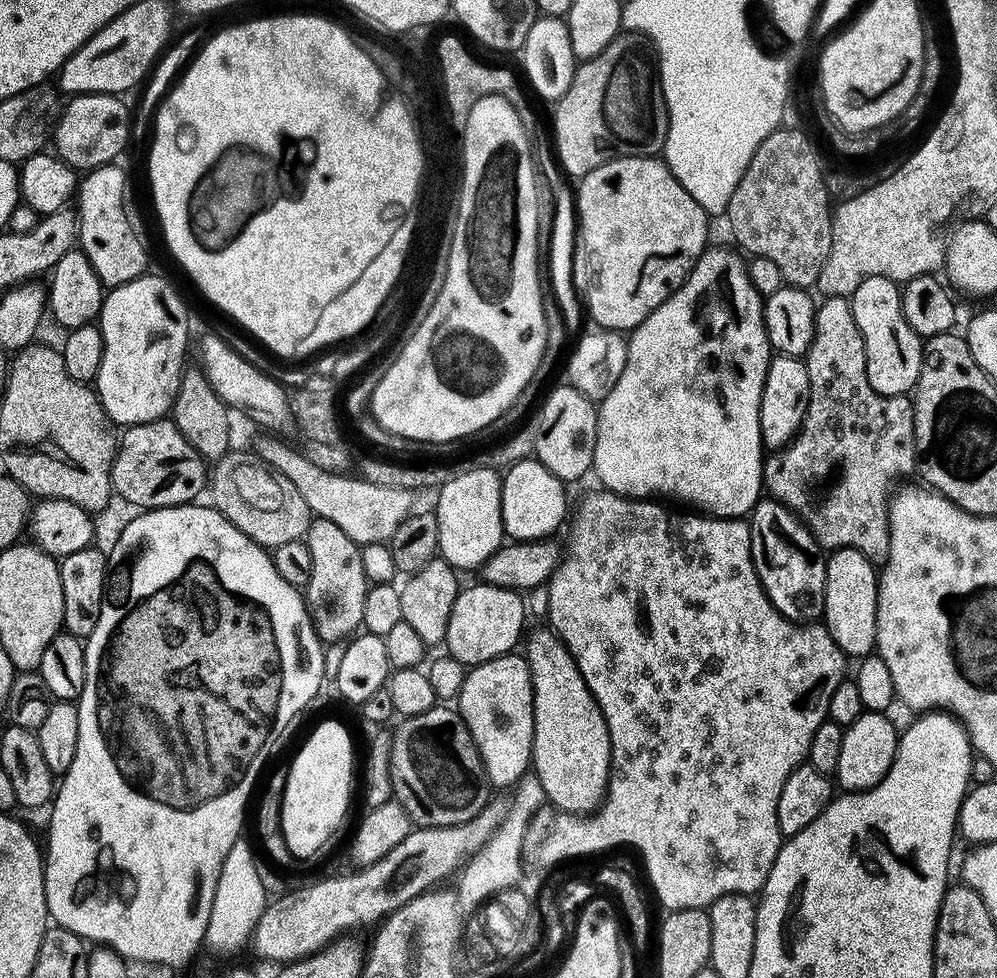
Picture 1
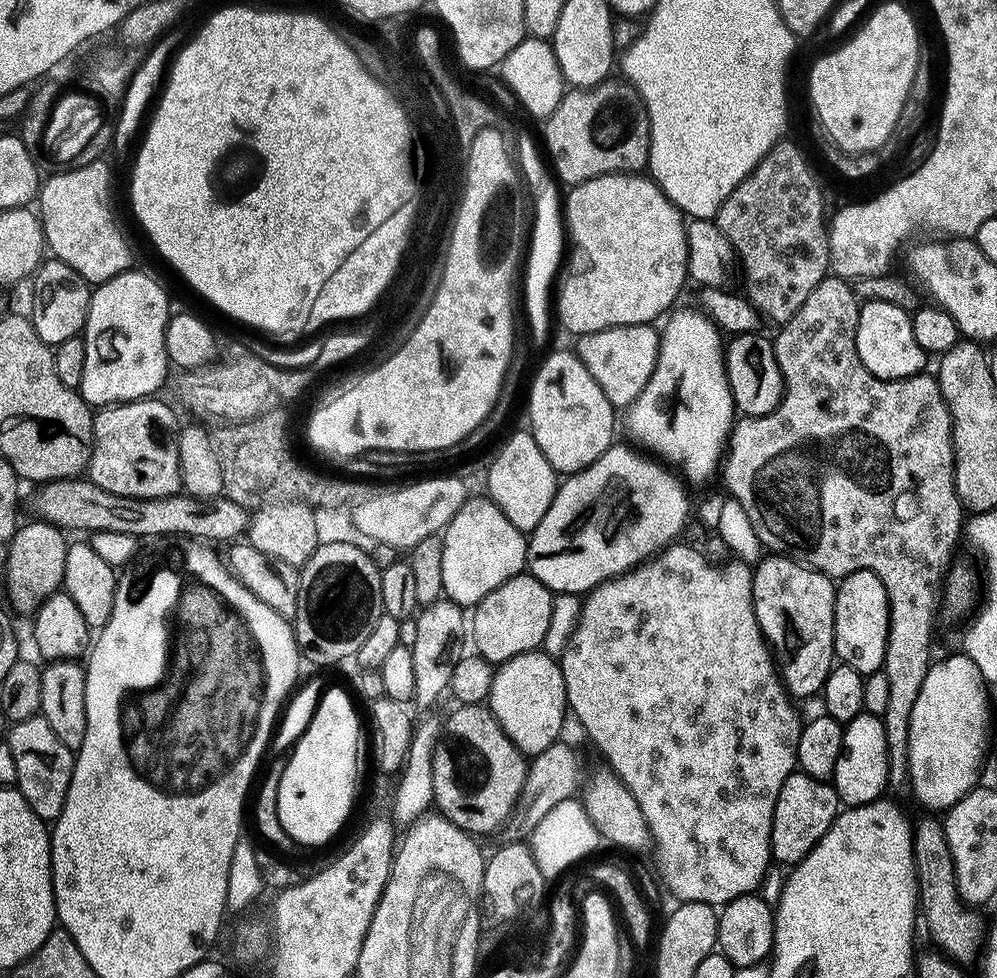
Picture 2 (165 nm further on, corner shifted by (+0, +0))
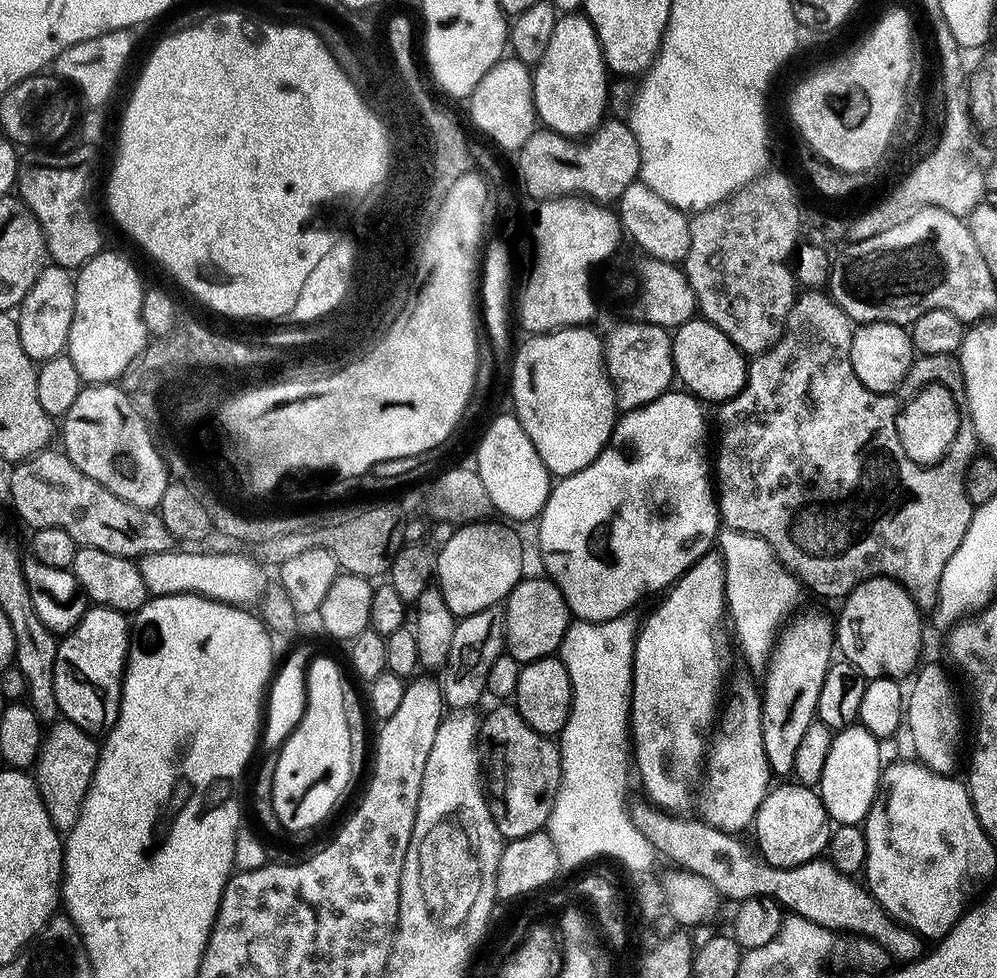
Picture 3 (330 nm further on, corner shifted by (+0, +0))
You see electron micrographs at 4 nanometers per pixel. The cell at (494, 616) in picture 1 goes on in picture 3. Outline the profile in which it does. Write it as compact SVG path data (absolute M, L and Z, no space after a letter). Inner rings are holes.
M547 578L528 579L521 579L519 584L515 584L511 594L502 604L506 652L521 666L531 660L540 660L544 656L553 655L563 642L570 623L568 604L564 601L564 595L560 593L560 587Z

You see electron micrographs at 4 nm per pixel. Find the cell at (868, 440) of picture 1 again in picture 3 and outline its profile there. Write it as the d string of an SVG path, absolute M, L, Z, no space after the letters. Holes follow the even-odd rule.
M804 290L796 297L779 342L773 348L751 357L748 377L742 390L734 398L723 401L719 405L720 413L716 416L720 423L720 445L716 452L714 448L714 488L718 493L720 519L725 529L761 536L772 547L780 563L807 591L809 588L828 600L839 601L871 576L885 576L898 581L912 596L917 608L932 610L936 607L942 570L959 549L974 509L966 494L964 475L977 455L978 441L966 400L960 362L955 355L920 356L913 359L912 368L899 388L889 393L875 392L862 386L858 374L854 374L854 362L850 362L853 331L853 320L848 317L846 310L842 310L842 306L838 306L838 302L834 302L832 295L824 290Z

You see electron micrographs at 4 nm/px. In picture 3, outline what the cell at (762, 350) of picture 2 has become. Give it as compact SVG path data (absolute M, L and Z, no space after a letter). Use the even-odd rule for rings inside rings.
M693 318L674 329L671 340L675 379L681 380L691 395L704 402L723 402L740 393L748 377L749 361L718 326L703 318Z

